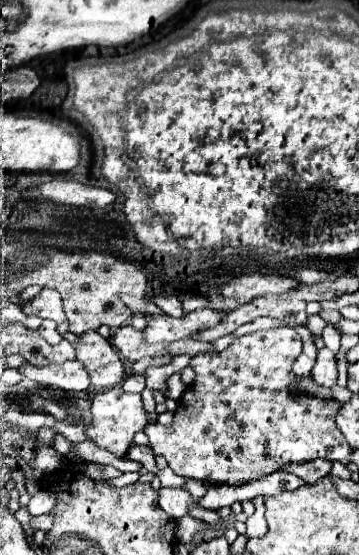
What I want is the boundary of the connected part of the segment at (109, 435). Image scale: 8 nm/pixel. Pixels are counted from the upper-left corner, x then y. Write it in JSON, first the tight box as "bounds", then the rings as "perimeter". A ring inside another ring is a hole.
{"bounds":[87,386,147,458],"perimeter":[[[119,386],[111,388],[107,392],[95,394],[91,412],[93,412],[93,424],[87,428],[89,440],[93,440],[99,448],[105,448],[120,458],[127,455],[135,432],[139,432],[147,426],[147,414],[145,414],[145,408],[141,402],[141,394],[123,392]]]}

